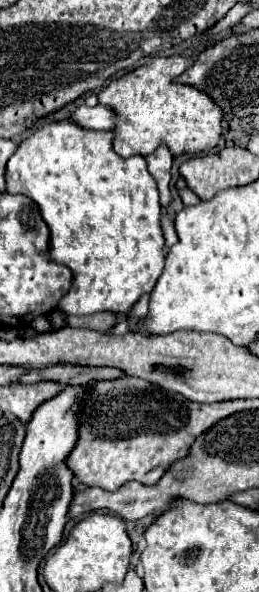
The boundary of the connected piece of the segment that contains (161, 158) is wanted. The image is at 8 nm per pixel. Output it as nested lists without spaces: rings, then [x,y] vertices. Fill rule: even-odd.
[[[160,146],[154,154],[146,156],[148,162],[148,170],[154,176],[158,190],[160,190],[160,204],[166,210],[170,206],[172,200],[172,192],[170,192],[170,168],[172,168],[172,154],[170,150],[166,150],[166,146]]]

